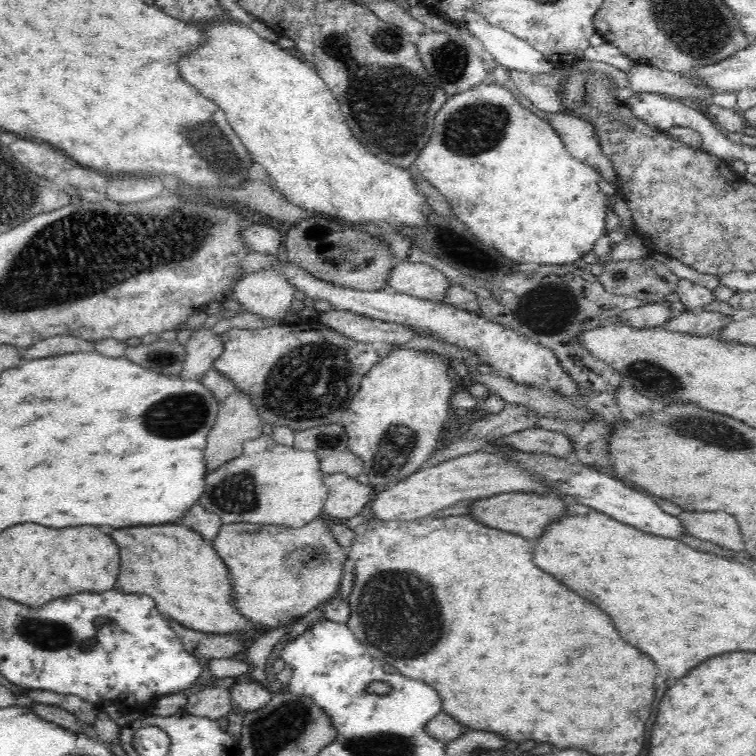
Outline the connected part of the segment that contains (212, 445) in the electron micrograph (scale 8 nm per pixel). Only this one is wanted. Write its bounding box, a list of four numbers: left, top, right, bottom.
[204,390,268,472]

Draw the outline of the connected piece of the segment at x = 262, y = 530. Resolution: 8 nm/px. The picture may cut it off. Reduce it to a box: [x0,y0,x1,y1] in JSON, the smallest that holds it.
[212,517,348,631]

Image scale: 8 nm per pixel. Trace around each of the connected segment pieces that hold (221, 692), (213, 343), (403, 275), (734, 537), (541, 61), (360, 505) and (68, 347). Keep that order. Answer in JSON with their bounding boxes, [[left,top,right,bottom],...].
[[185,687,232,719],[180,327,224,379],[388,261,454,303],[679,510,744,552],[461,10,550,74],[323,472,377,519],[20,336,94,360]]

